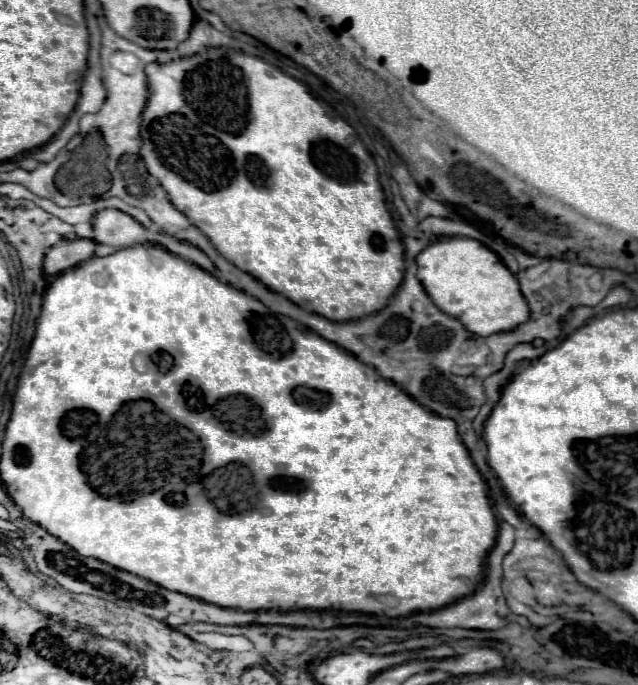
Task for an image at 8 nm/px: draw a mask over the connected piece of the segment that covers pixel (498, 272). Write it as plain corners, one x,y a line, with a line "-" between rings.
443,237
417,255
417,277
433,303
447,315
457,317
467,331
487,337
513,331
529,319
529,305
515,275
483,243
469,237

